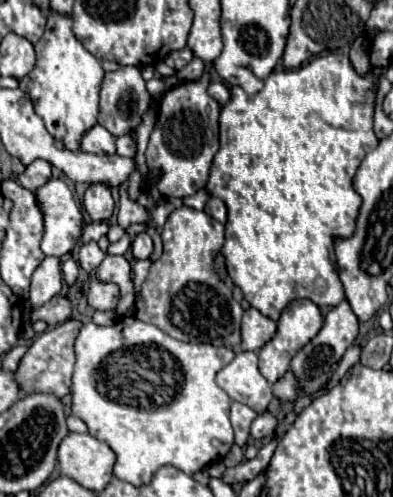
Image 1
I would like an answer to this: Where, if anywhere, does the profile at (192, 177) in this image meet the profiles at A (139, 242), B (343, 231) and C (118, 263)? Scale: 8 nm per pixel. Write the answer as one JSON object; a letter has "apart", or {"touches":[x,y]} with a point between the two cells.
{"A":"apart","B":{"touches":[217,149]},"C":"apart"}

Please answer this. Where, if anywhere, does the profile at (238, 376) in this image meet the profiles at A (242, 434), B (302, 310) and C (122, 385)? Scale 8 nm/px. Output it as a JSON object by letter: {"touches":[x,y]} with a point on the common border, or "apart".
{"A":{"touches":[247,406]},"B":{"touches":[262,372]},"C":{"touches":[217,382]}}

